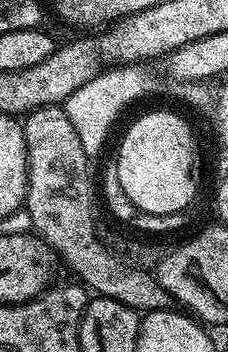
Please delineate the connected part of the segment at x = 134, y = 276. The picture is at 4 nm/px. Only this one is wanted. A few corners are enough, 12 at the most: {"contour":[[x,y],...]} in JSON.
{"contour":[[62,105],[22,123],[24,211],[91,292],[169,311],[94,231],[90,163]]}

